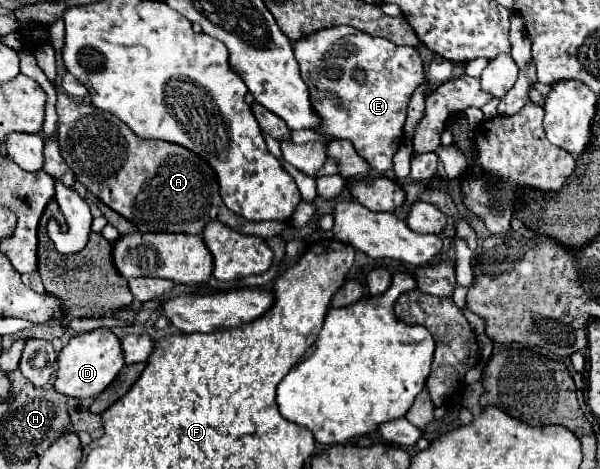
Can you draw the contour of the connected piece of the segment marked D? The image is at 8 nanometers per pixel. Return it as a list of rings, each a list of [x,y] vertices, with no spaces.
[[[93,329],[85,333],[77,333],[69,339],[69,343],[59,351],[57,359],[57,381],[55,391],[71,397],[97,397],[123,369],[123,349],[121,341],[115,337],[111,329]]]

